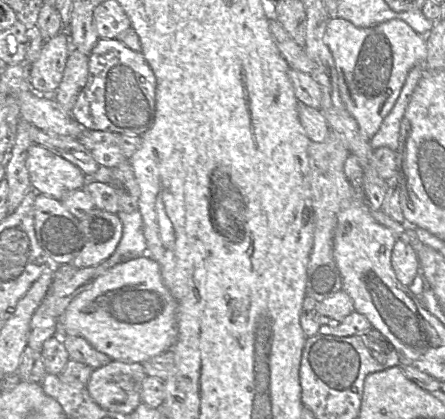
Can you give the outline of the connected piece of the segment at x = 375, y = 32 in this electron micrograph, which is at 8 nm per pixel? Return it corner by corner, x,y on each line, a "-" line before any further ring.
332,16
327,24
325,42
333,55
338,72
341,99
357,121
362,135
371,139
393,109
410,70
418,64
425,65
428,56
426,38
400,19
392,19
369,28
358,28
345,19

